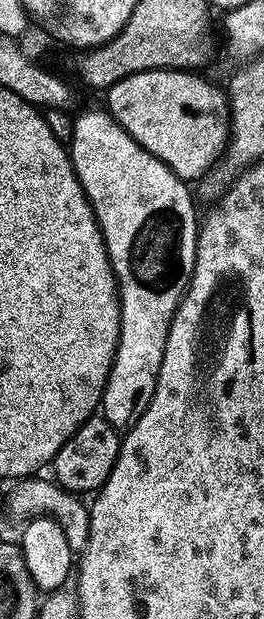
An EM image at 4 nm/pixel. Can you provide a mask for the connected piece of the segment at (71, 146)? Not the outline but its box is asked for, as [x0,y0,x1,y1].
[68,108,200,434]

